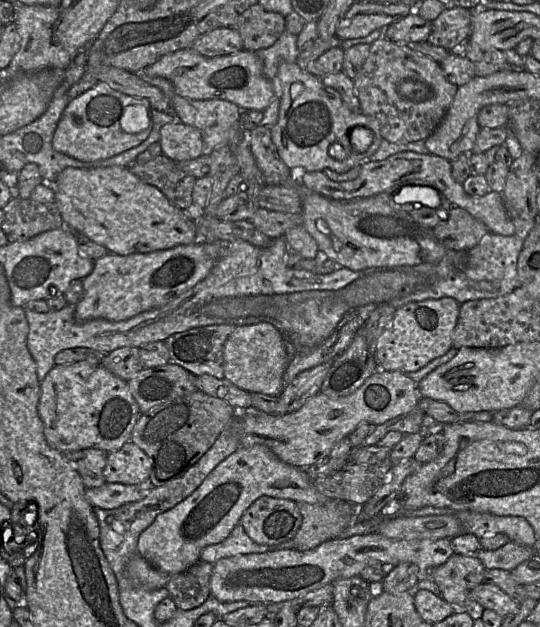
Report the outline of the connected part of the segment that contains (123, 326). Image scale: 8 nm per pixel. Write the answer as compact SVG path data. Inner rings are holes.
M494 233L486 234L480 242L471 249L468 250L448 250L446 255L437 263L422 263L413 266L396 266L396 267L371 267L360 271L353 271L346 267L341 267L338 270L335 270L332 273L328 274L317 274L312 271L308 271L305 269L292 269L289 268L286 264L286 255L288 252L288 244L285 241L284 235L275 239L272 239L272 244L268 248L259 248L248 243L245 240L235 240L227 242L224 245L224 255L216 262L211 272L208 274L206 278L198 282L192 288L184 291L180 295L171 299L166 304L156 307L154 309L141 312L131 318L121 321L110 321L106 319L92 319L84 322L77 322L74 318L75 313L75 305L68 304L60 310L57 311L48 311L46 313L39 313L35 311L31 311L29 309L25 309L25 316L29 325L29 331L27 336L27 347L28 350L33 357L36 367L37 367L37 378L41 383L47 373L56 365L54 358L57 353L62 350L69 348L77 348L84 347L89 348L95 351L99 351L105 354L110 353L111 351L121 348L121 347L140 347L142 345L156 342L156 341L164 341L169 336L187 331L191 328L200 327L200 326L208 326L208 325L219 325L219 324L230 324L235 326L240 325L251 325L259 322L267 322L271 323L275 326L278 331L281 333L284 345L288 355L288 365L286 367L285 373L283 375L284 384L289 384L299 373L311 369L315 366L318 366L322 363L332 362L336 359L341 353L343 353L347 347L352 342L358 330L360 330L366 320L368 319L371 312L373 312L376 308L382 305L391 305L395 308L399 308L409 302L422 301L426 299L440 299L443 297L452 297L459 304L462 304L466 301L470 300L480 300L480 299L491 299L497 298L501 296L505 296L511 293L515 288L518 287L518 275L517 275L517 263L518 257L523 249L524 240L519 238L517 235L511 236L502 236Z

